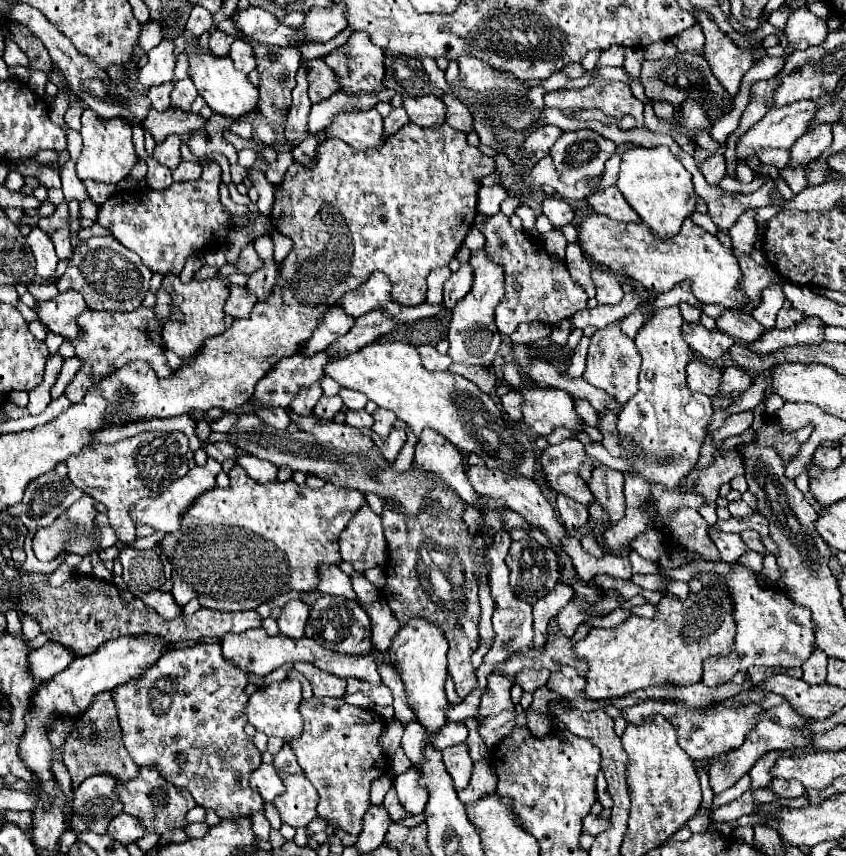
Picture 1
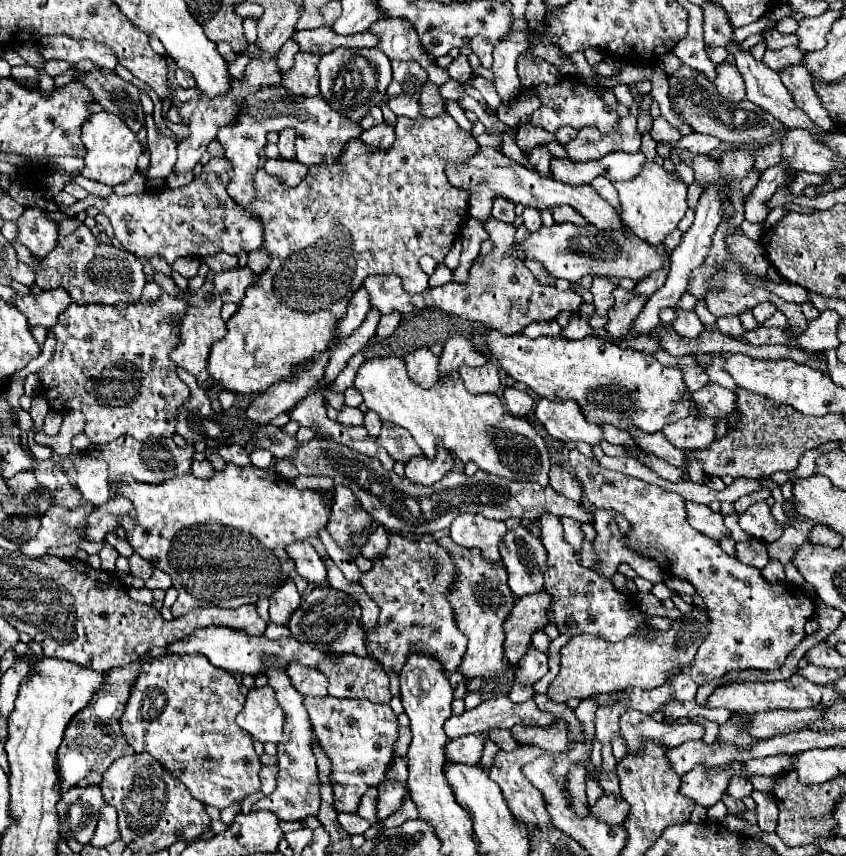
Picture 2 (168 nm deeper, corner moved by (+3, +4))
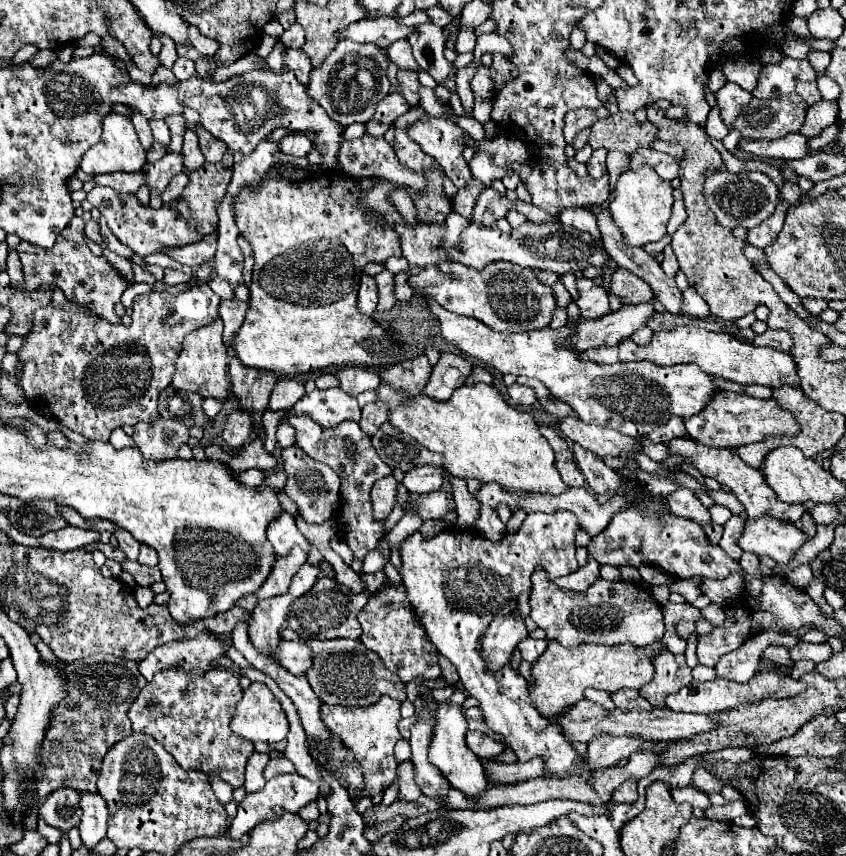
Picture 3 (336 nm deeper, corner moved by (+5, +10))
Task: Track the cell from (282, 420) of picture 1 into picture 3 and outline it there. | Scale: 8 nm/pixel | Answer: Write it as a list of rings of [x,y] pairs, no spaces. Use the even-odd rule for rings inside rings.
[[[280,378],[280,382],[274,386],[270,396],[270,408],[272,410],[288,410],[304,396],[304,386],[298,382],[290,382],[288,378]]]

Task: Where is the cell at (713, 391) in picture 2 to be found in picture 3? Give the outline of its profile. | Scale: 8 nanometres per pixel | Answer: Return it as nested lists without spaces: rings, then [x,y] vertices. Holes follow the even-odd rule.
[[[722,392],[718,394],[700,414],[686,418],[684,428],[690,438],[716,448],[738,448],[752,442],[760,442],[768,436],[794,436],[800,432],[800,424],[792,416],[792,412],[780,408],[774,400],[760,400],[748,394]]]

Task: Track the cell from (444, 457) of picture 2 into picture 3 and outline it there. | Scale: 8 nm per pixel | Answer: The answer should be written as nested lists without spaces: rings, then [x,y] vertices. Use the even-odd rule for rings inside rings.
[[[420,466],[420,468],[412,468],[410,472],[406,472],[402,484],[408,488],[408,492],[412,494],[428,494],[434,492],[442,486],[444,480],[444,472],[438,466]]]

